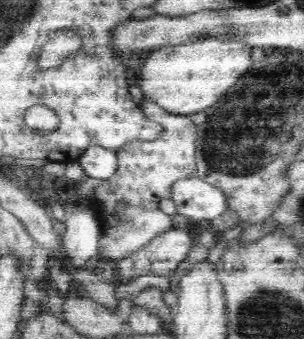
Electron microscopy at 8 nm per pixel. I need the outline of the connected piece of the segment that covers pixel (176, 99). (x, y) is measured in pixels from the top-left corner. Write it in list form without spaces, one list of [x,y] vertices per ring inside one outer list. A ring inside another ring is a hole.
[[[216,36],[170,46],[168,54],[162,47],[143,56],[141,66],[137,69],[137,84],[146,96],[145,100],[160,104],[172,114],[200,112],[216,104],[218,98],[238,82],[238,78],[250,66],[252,49],[238,39],[220,39]]]

